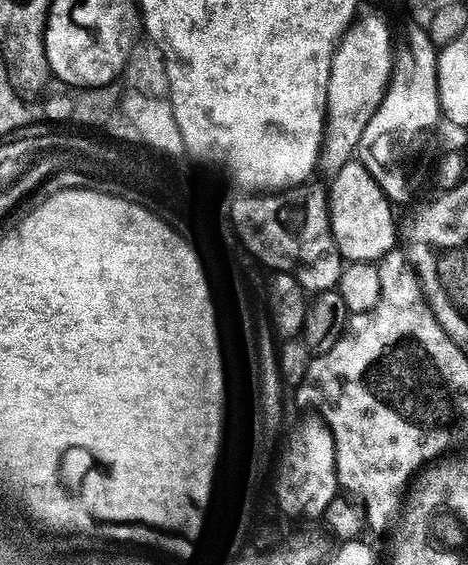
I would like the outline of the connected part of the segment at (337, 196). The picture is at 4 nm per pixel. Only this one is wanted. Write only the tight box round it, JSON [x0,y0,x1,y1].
[330,160,397,264]

